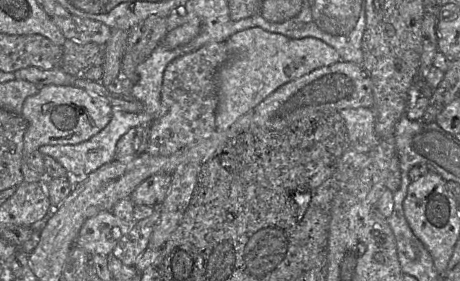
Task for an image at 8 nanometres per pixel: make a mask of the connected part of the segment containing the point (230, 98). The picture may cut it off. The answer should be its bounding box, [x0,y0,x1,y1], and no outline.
[216,27,341,130]

